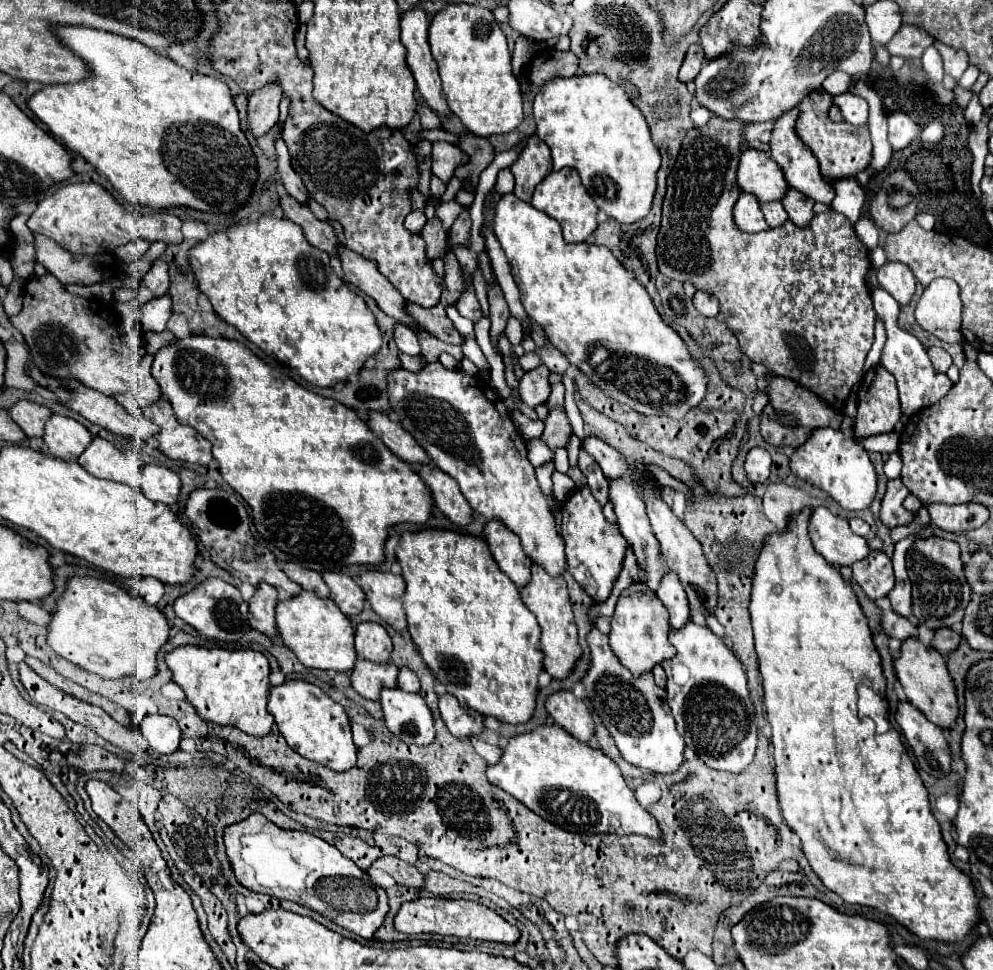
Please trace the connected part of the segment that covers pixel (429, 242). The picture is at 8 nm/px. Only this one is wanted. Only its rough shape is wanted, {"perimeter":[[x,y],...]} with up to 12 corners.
{"perimeter":[[434,216],[421,231],[427,256],[434,260],[447,245],[447,232]]}

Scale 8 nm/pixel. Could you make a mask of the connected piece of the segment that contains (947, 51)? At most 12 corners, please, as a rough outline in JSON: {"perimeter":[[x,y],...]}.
{"perimeter":[[940,41],[934,47],[944,59],[944,71],[960,81],[968,67],[964,49],[952,49]]}

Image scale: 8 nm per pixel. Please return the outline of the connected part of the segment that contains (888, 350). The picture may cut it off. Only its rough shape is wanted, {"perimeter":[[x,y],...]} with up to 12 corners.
{"perimeter":[[872,291],[886,329],[880,363],[896,377],[902,411],[912,415],[950,389],[922,343],[898,327],[900,307]]}

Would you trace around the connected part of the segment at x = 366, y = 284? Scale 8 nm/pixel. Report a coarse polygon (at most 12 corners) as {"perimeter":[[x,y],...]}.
{"perimeter":[[338,245],[342,279],[386,315],[416,329],[406,299],[376,261]]}

